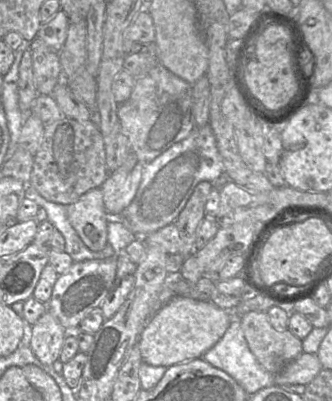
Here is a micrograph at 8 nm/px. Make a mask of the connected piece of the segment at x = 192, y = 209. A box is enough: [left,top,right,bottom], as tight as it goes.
[175,181,213,257]

